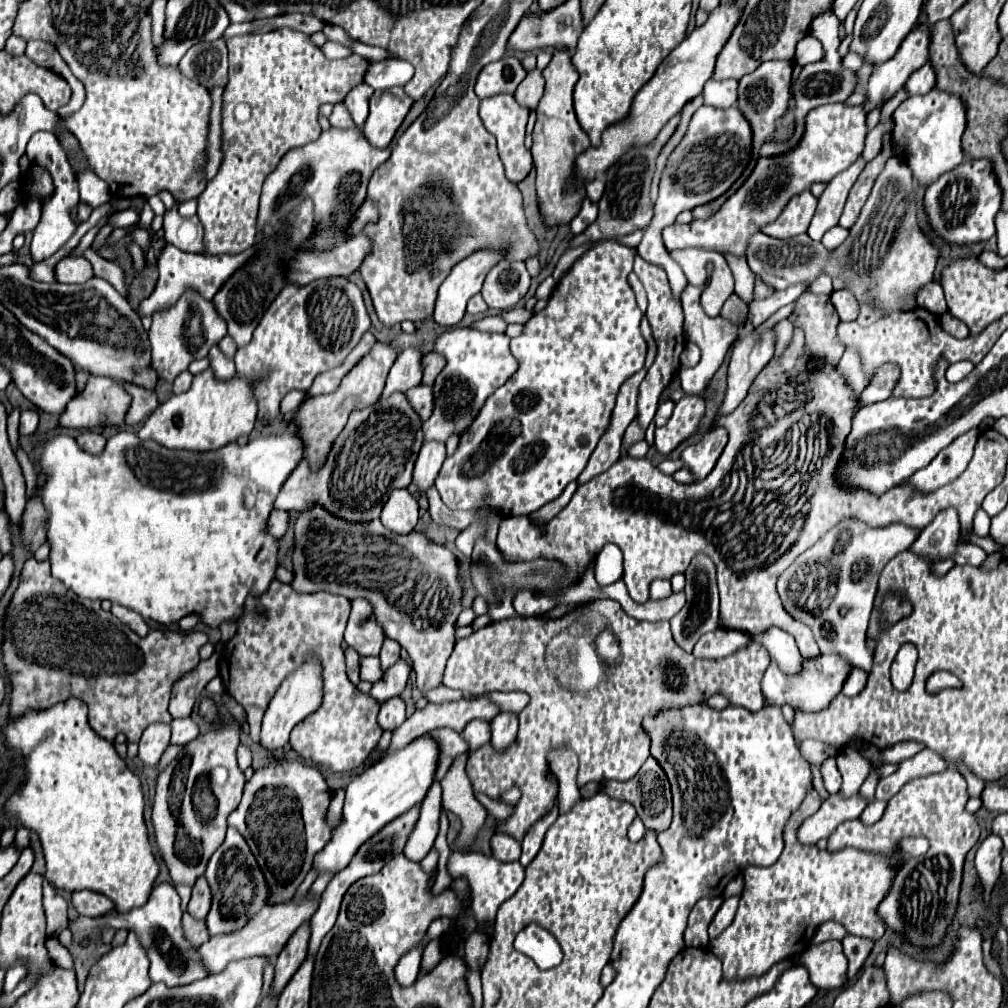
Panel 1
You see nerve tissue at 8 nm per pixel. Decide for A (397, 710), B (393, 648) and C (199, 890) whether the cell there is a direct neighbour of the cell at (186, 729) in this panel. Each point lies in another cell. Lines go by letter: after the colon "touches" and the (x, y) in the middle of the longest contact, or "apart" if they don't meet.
A: apart
B: apart
C: apart

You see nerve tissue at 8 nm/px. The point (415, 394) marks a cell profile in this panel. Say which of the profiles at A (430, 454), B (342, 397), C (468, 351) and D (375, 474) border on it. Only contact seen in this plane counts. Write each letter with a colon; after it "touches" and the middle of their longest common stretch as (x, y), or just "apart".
A: apart
B: apart
C: touches (432, 404)
D: touches (413, 407)

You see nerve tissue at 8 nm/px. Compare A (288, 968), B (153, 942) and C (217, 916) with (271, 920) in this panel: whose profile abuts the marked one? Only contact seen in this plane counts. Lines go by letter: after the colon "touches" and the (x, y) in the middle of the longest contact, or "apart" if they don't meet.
A: touches (289, 937)
B: touches (202, 961)
C: touches (240, 928)

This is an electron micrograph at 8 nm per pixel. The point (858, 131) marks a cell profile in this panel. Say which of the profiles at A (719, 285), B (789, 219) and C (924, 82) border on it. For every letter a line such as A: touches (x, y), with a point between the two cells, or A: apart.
A: touches (697, 247)
B: touches (781, 209)
C: apart

